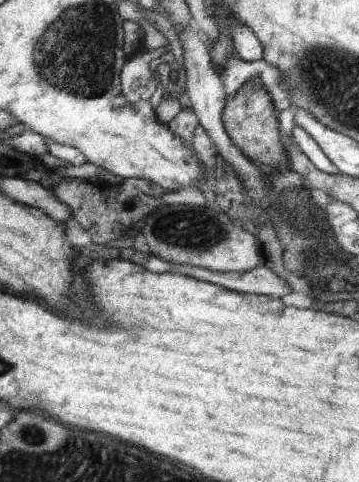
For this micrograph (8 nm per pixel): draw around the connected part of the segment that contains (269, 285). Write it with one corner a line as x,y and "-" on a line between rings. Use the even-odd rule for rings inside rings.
170,265
170,267
177,269
178,273
184,276
217,284
225,289
239,293
251,293
279,298
292,291
285,280
279,278
265,266
254,267
245,273
203,271
203,268
191,267
190,265

